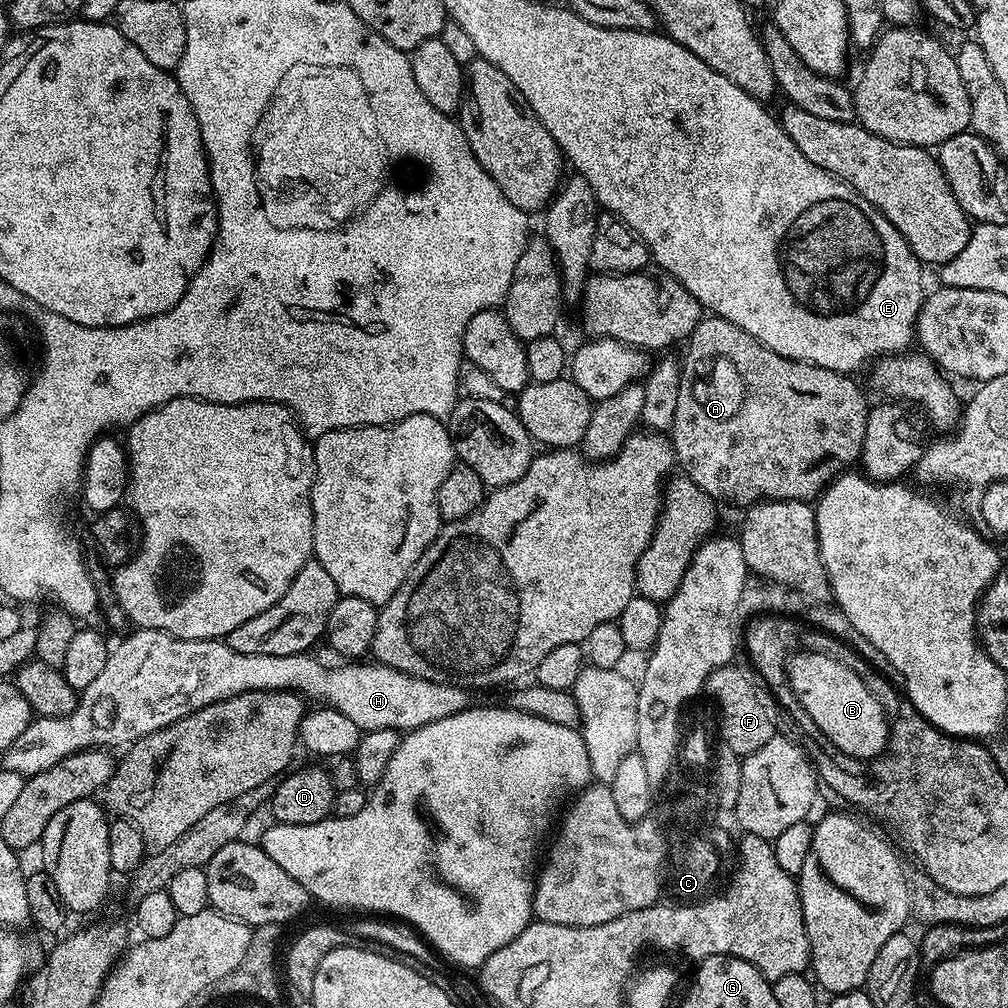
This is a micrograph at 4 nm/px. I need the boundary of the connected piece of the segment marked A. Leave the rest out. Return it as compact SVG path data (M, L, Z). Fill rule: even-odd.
M705 315L698 322L691 336L686 341L682 367L680 369L680 389L678 390L678 410L674 413L674 422L670 429L672 450L676 453L676 464L682 469L683 475L693 480L701 490L712 496L716 502L733 500L736 504L751 506L766 500L806 500L815 501L820 493L840 475L851 469L859 461L862 450L862 438L866 438L866 418L870 400L864 397L864 392L855 384L851 375L835 372L817 364L807 364L804 360L791 360L774 350L770 350L762 342L758 342L746 330L734 326L721 316Z

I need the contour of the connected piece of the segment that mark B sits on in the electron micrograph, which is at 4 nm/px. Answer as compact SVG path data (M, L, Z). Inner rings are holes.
M798 650L789 655L787 665L792 693L798 702L802 702L814 726L818 726L820 736L835 751L844 756L853 756L861 762L872 762L887 749L890 739L889 717L884 717L879 698L864 685L863 678L854 669L847 668L842 661L824 652Z

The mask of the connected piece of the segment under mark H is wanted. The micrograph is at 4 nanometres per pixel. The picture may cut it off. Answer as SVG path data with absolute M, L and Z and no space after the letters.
M153 628L132 630L117 648L115 645L109 651L106 666L98 673L98 678L94 678L94 682L90 682L90 686L86 686L79 693L76 709L69 716L36 716L30 726L26 726L26 730L22 730L22 734L18 734L16 741L2 754L2 768L5 772L16 772L27 778L42 770L50 770L50 766L58 766L62 758L75 752L84 752L87 748L123 749L135 744L146 734L157 732L159 728L186 718L192 712L247 692L297 693L309 701L316 700L312 702L319 702L346 714L346 718L350 718L350 722L354 722L354 726L358 726L361 733L395 728L397 732L407 734L414 728L438 722L438 718L450 718L450 714L458 714L463 708L469 707L470 692L467 688L459 688L456 684L430 682L426 678L411 676L385 664L360 663L364 662L340 662L337 668L331 668L328 664L319 664L312 654L303 652L289 656L238 654L238 650L230 650L230 646L223 639L187 640Z

